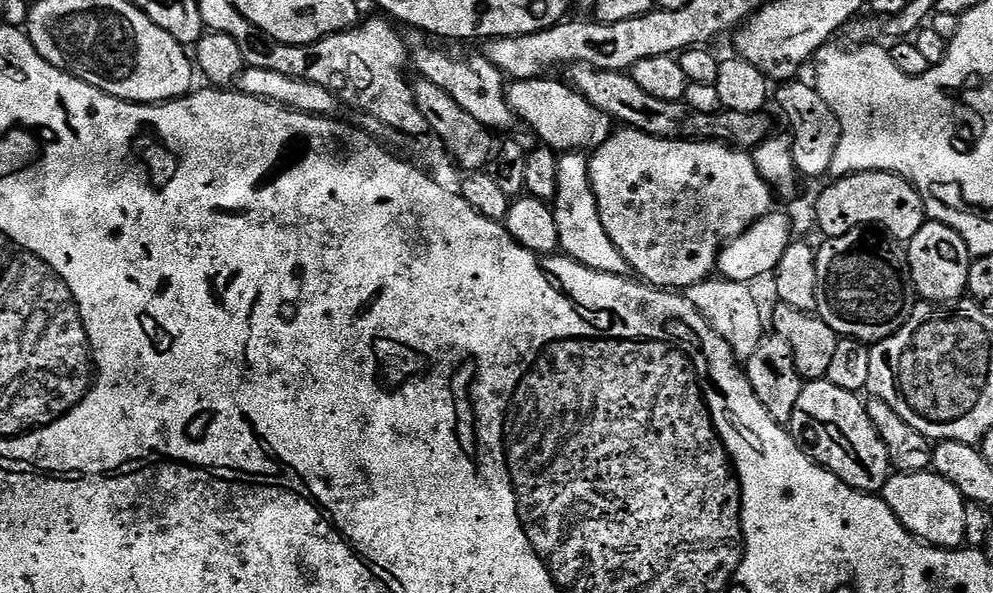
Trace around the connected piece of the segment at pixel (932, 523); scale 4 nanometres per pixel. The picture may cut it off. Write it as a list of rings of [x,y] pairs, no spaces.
[[[896,472],[884,483],[882,498],[911,536],[936,548],[958,548],[965,543],[969,505],[960,488],[938,472]]]

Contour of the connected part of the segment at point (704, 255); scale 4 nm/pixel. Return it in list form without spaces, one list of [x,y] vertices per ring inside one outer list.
[[[625,127],[623,131],[620,141],[616,144],[616,157],[612,160],[613,166],[616,167],[616,184],[620,187],[621,194],[624,195],[616,204],[616,221],[611,221],[610,224],[614,246],[618,246],[622,258],[626,258],[629,269],[633,273],[637,272],[635,275],[643,283],[651,284],[654,288],[687,290],[690,286],[701,284],[703,280],[709,279],[717,271],[721,248],[734,238],[741,236],[753,222],[773,211],[774,193],[768,181],[758,170],[755,159],[739,146],[733,146],[715,138],[673,138],[672,136],[642,132],[629,127]]]

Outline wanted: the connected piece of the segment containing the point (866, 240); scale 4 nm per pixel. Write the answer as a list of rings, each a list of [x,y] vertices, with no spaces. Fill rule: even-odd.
[[[865,226],[855,228],[841,236],[833,236],[816,248],[818,290],[816,291],[815,315],[820,316],[836,332],[837,337],[875,342],[895,332],[906,319],[909,311],[910,277],[908,254],[905,245],[884,231],[883,228]]]

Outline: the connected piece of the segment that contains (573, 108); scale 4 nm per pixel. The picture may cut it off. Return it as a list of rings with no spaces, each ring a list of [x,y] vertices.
[[[552,78],[535,80],[512,80],[507,85],[508,104],[511,106],[517,121],[525,120],[536,131],[541,145],[547,146],[557,153],[563,154],[583,149],[584,143],[592,136],[592,123],[596,120],[596,112],[592,104],[580,92],[559,84]]]

